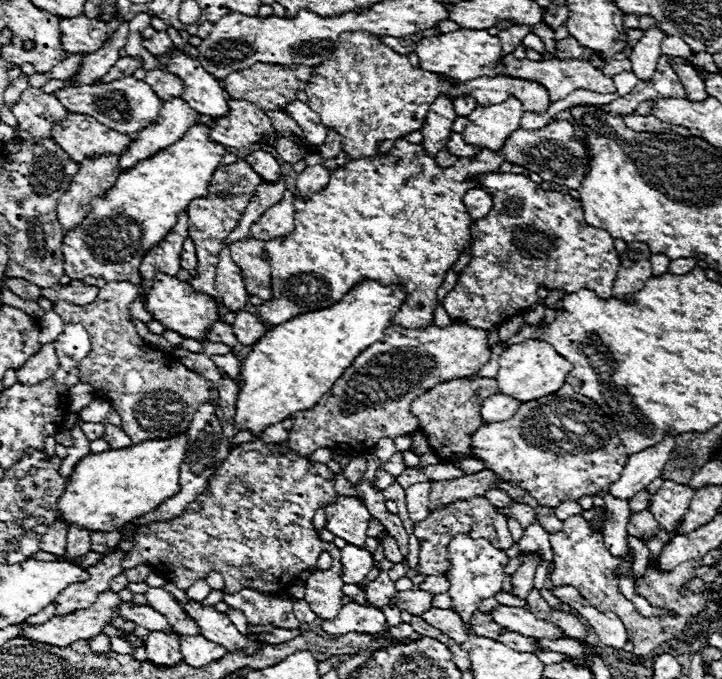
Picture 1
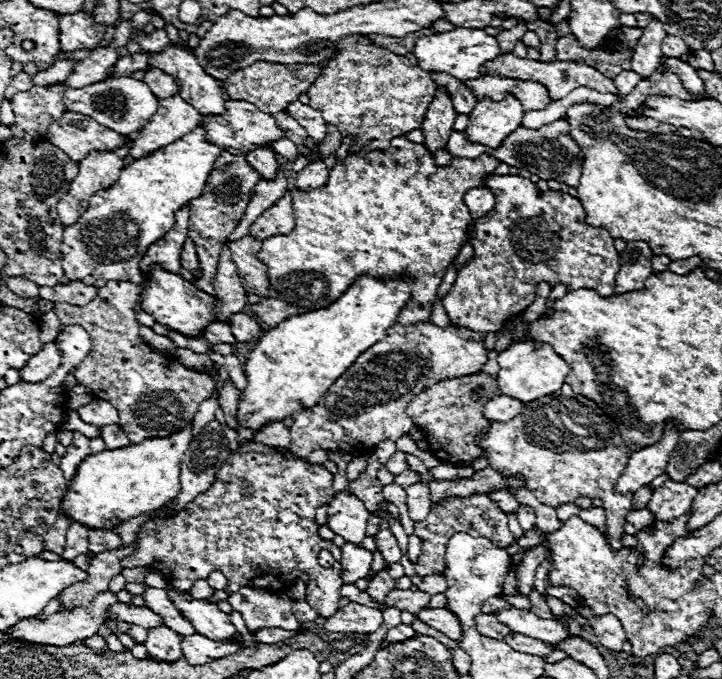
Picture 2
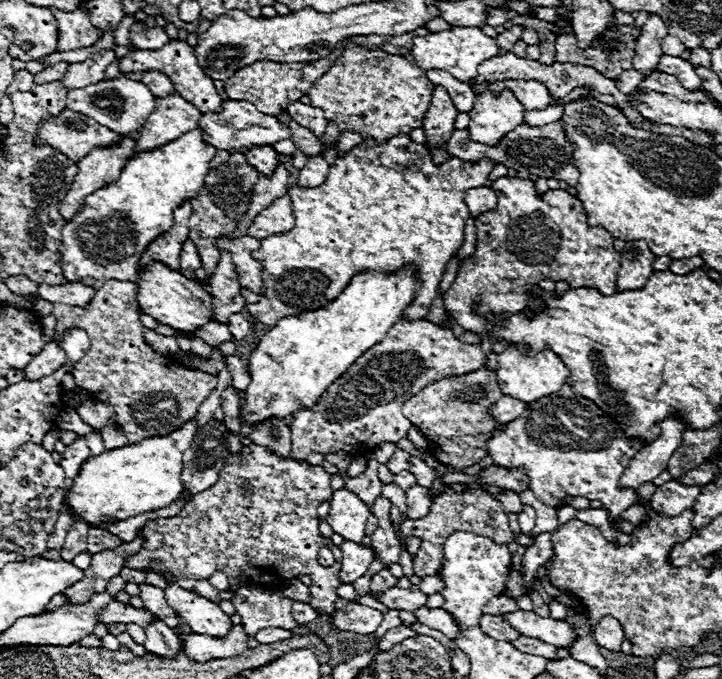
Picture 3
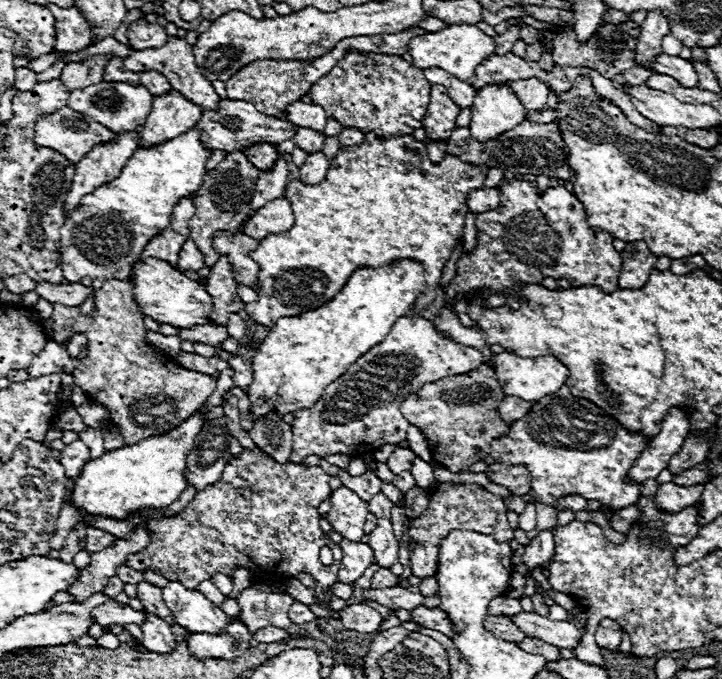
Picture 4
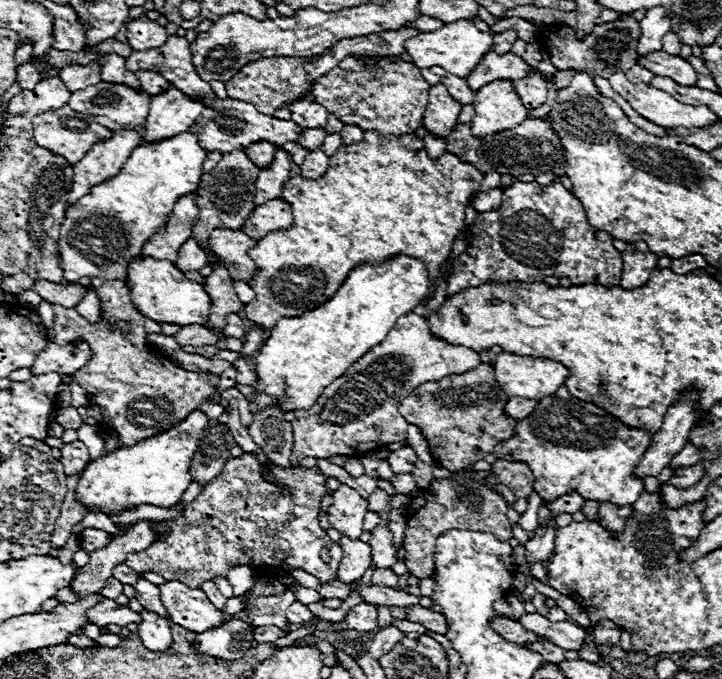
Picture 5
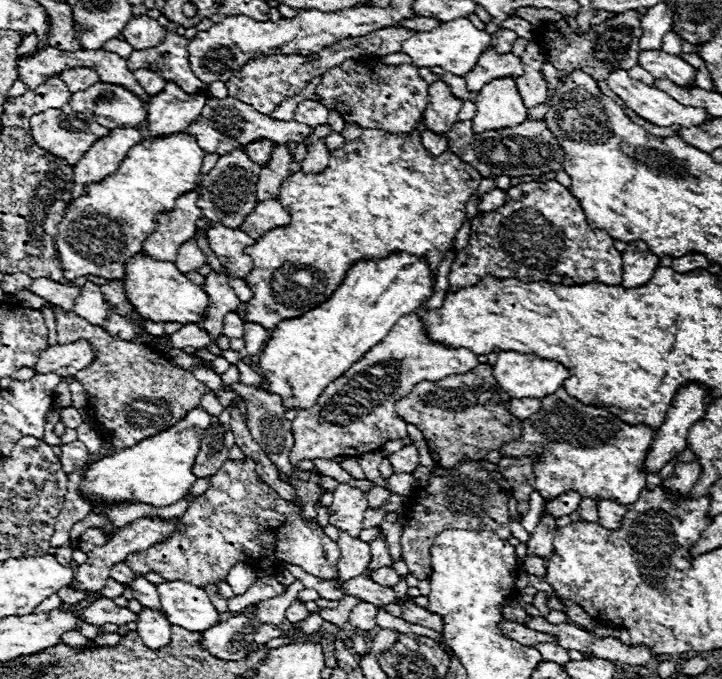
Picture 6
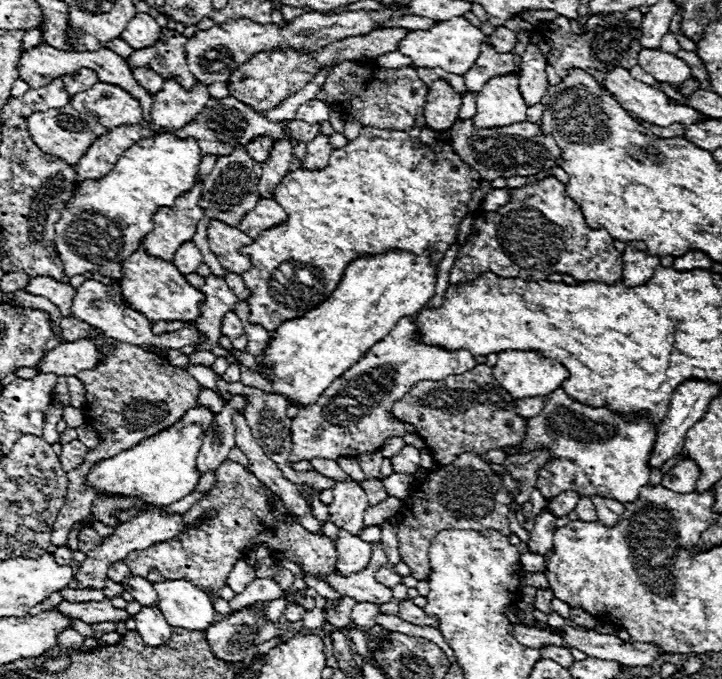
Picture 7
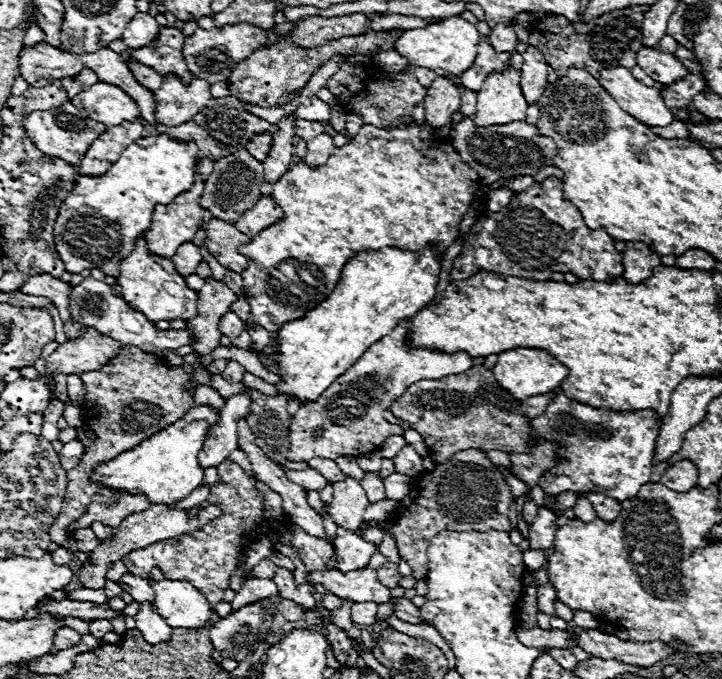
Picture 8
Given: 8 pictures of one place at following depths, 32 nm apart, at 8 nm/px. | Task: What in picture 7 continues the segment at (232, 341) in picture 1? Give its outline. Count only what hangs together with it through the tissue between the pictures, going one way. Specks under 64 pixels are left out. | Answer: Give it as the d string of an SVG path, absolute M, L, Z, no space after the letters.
M86 280L82 286L76 288L76 296L72 298L72 314L76 314L78 320L84 320L86 324L92 324L92 328L100 328L106 336L118 340L118 342L126 342L126 344L136 344L142 348L148 348L150 352L156 352L160 356L164 356L168 350L178 350L182 346L196 346L202 342L202 338L198 336L196 328L192 326L184 326L176 332L162 332L162 334L154 334L150 330L150 320L146 320L140 312L124 306L124 304L116 304L108 292L106 292L106 284L96 282L96 280Z

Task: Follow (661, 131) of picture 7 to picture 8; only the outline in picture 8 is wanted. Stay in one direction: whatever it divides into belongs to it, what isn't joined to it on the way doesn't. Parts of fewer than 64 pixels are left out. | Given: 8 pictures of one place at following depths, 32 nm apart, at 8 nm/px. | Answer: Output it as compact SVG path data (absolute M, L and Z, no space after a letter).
M676 122L676 124L670 124L670 126L656 126L656 128L652 128L652 130L654 130L658 136L664 136L664 138L679 138L693 141L689 135L687 125L682 124L682 122Z

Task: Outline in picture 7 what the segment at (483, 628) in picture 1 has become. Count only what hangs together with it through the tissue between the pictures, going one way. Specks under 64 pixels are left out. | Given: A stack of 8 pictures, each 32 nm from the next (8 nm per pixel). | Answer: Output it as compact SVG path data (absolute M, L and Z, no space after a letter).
M522 624L510 626L514 638L530 648L542 648L542 646L564 646L564 640L558 632L540 632L538 628L526 628Z

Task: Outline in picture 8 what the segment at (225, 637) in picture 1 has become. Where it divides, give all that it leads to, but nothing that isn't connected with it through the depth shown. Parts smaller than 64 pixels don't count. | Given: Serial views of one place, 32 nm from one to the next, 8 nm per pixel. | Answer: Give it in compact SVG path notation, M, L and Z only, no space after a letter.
M148 580L154 590L154 606L172 628L200 628L210 622L212 610L206 598L184 580Z

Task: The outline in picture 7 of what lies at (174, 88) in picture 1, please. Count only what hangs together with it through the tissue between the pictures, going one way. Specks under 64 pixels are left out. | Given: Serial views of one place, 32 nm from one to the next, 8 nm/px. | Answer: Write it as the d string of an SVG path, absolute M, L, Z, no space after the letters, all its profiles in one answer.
M134 68L132 72L134 72L136 80L138 80L150 94L156 94L156 92L162 88L162 84L164 84L164 78L162 78L160 74L156 74L154 70L150 70L150 68Z

